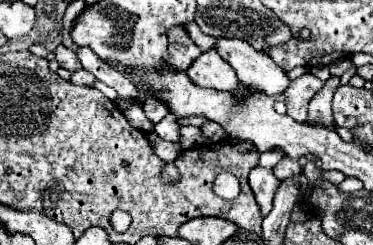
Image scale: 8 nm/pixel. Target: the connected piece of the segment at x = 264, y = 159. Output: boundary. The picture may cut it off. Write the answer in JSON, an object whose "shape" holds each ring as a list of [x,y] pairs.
{"shape":[[[282,149],[260,153],[258,165],[250,171],[250,187],[252,187],[254,195],[256,195],[256,201],[258,201],[262,213],[270,213],[270,209],[272,209],[272,199],[274,199],[274,193],[276,193],[276,189],[280,185],[280,181],[272,173],[272,167],[282,157],[284,157]]]}

